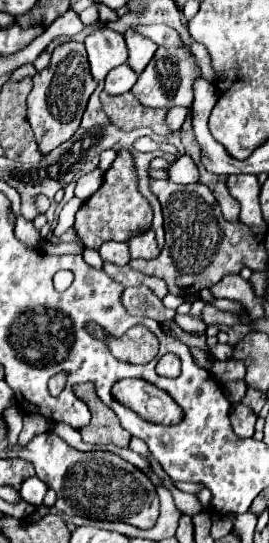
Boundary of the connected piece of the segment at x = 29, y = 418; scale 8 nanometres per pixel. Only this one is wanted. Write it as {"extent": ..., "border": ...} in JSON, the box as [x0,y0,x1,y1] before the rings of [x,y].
{"extent":[20,413,50,445],"border":[[[26,413],[24,415],[24,427],[22,427],[22,433],[20,433],[20,443],[26,445],[32,437],[40,435],[40,433],[46,433],[50,429],[50,423],[38,415],[38,413]]]}

